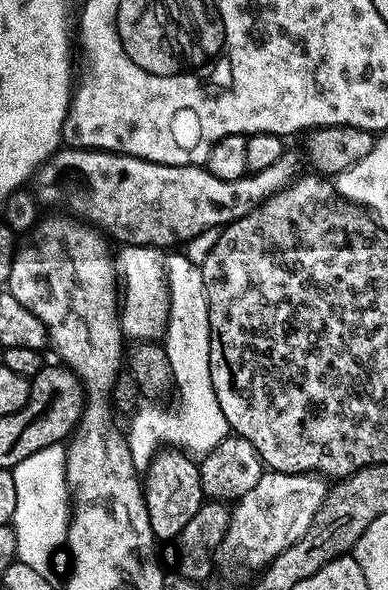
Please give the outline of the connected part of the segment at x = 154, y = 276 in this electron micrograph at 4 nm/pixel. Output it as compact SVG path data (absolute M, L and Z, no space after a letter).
M122 246L116 254L116 266L120 275L120 282L124 290L120 292L119 326L123 335L133 341L159 339L166 329L169 314L170 291L166 287L166 271L161 254L152 246Z

